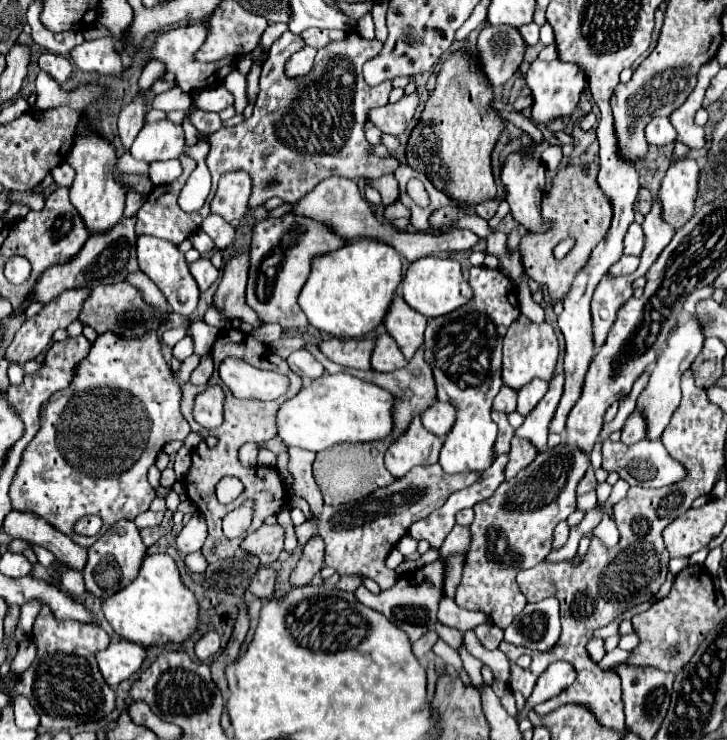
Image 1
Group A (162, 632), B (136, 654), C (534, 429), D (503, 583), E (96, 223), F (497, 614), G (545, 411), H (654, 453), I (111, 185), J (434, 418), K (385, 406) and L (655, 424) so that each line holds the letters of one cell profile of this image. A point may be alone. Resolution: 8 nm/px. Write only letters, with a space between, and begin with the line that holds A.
A
B
C G
D F
E I
H
J
K
L

